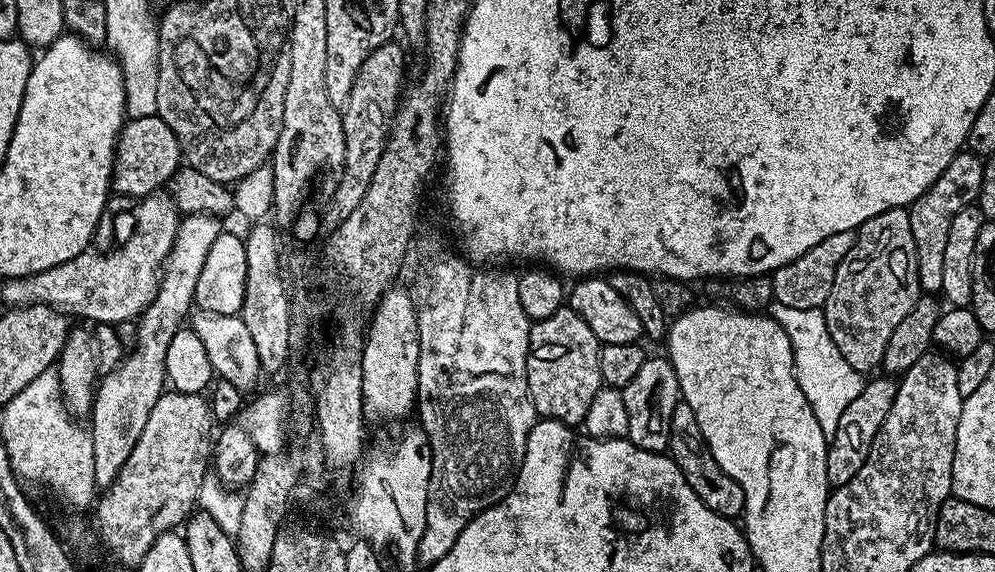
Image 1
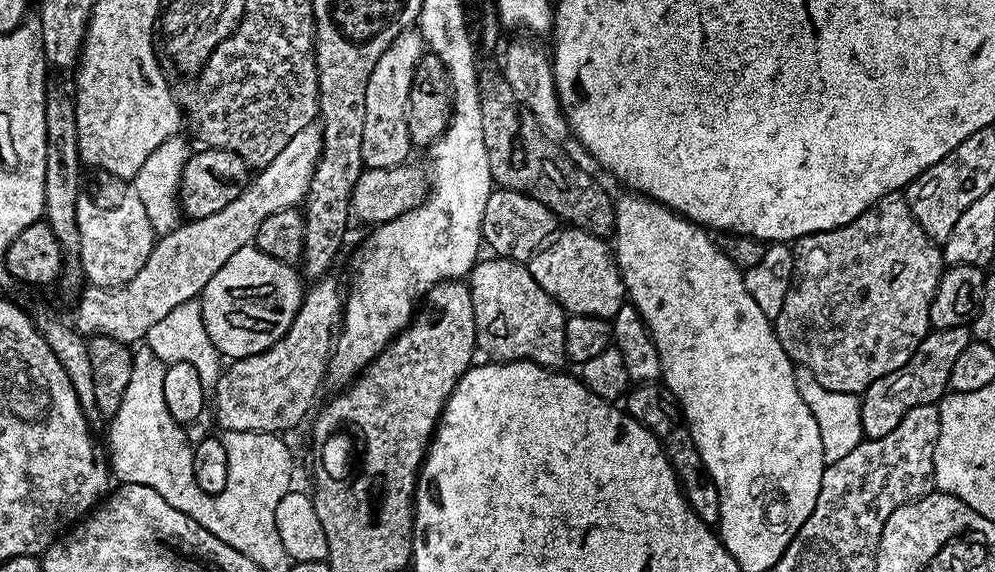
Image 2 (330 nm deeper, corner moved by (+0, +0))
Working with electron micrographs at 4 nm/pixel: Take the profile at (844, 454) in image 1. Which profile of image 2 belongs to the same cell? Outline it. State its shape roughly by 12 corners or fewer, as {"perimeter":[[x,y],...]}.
{"perimeter":[[929,331],[898,370],[862,394],[862,430],[886,438],[914,406],[949,391],[950,370],[974,337]]}

